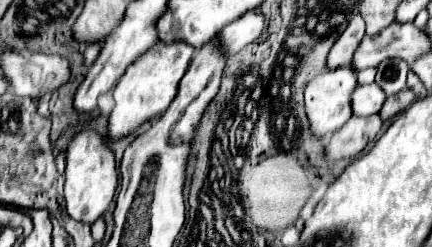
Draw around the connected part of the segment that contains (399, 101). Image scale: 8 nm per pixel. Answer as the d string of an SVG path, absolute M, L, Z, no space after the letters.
M402 89L400 93L396 93L396 95L392 95L392 97L386 99L386 103L382 105L382 109L380 109L378 115L380 115L384 121L388 121L388 119L396 117L398 113L402 113L412 101L414 101L414 93L412 93L410 89Z

